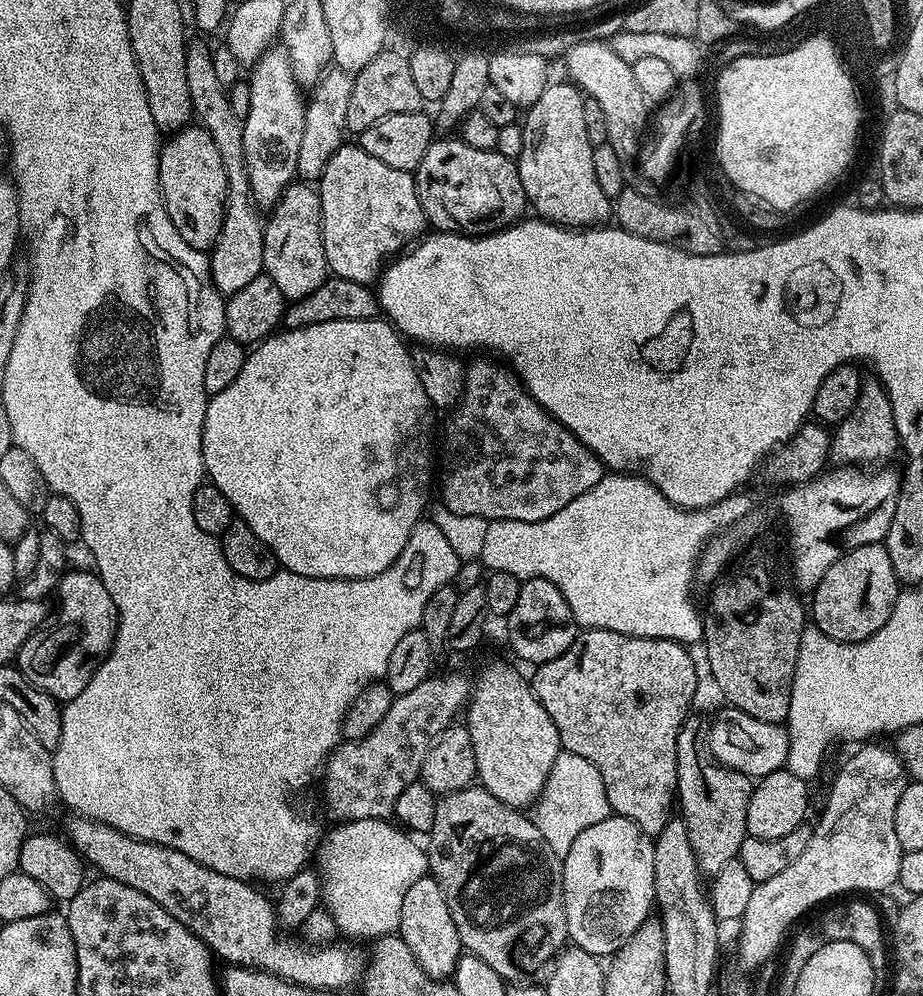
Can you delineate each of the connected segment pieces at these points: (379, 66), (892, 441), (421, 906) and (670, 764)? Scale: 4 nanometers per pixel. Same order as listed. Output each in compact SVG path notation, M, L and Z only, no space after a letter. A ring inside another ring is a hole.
M385 50L379 52L363 70L355 73L350 103L346 105L346 126L349 133L359 134L366 130L366 126L374 126L374 122L379 122L389 114L419 112L421 108L422 101L418 86L414 86L414 78L410 75L408 56Z
M865 379L861 383L854 410L850 410L850 414L842 423L835 425L831 433L828 445L831 463L836 466L880 466L888 462L892 455L897 455L897 452L898 437L894 426L894 410L890 406L886 390L879 380Z
M432 875L418 878L418 882L414 882L410 890L406 890L406 898L402 898L398 935L406 942L406 946L410 946L418 966L422 966L422 970L426 970L428 976L444 980L455 972L456 964L462 955L460 935L454 926L450 906L446 906L442 886L438 886Z
M590 628L581 631L577 635L576 641L565 652L558 654L558 658L539 665L533 671L536 673L530 676L532 692L536 695L536 700L542 702L546 714L550 714L550 722L554 722L554 726L558 730L561 749L586 758L586 761L590 762L602 776L611 811L617 816L625 816L630 822L634 822L634 826L638 826L645 834L653 838L667 826L669 820L673 819L674 805L678 800L676 795L678 734L685 720L689 719L688 707L691 706L692 699L696 696L696 664L688 652L691 651L679 640L651 640L645 636L627 636L626 634L618 634L614 630Z

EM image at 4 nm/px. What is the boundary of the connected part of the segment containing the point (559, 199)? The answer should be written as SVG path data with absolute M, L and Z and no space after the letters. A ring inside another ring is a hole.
M556 82L549 83L546 90L542 90L542 98L538 98L538 102L534 102L534 106L527 109L525 118L522 120L522 127L524 129L524 137L522 138L522 154L518 161L518 167L520 170L520 177L522 178L522 186L524 192L528 195L528 203L531 211L539 219L548 220L551 224L561 224L563 228L594 228L605 223L604 220L613 215L614 204L613 201L606 195L602 194L602 186L598 186L598 177L594 175L594 158L592 157L593 144L590 142L590 138L586 138L586 118L584 117L584 102L585 97L582 95L579 88L571 82L563 82L564 84L556 84Z

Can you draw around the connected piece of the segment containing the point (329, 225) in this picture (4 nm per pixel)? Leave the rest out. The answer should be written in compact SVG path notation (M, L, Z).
M345 143L334 158L326 162L326 170L318 181L318 191L328 271L341 280L375 285L389 261L401 255L413 242L419 241L425 231L426 221L418 202L415 175L406 170L394 170L394 166L378 162L378 158L370 158L370 154L355 143Z

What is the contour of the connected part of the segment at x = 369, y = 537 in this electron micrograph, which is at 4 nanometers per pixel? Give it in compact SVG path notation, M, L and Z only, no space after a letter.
M384 318L359 320L358 322L322 322L318 326L280 330L255 345L245 355L244 365L242 371L238 374L238 378L234 378L234 382L230 382L230 386L226 386L226 390L222 390L210 397L206 418L204 419L204 429L202 430L202 458L204 459L204 470L207 479L223 494L226 502L230 502L233 513L239 517L243 524L250 526L250 530L254 530L256 537L276 555L281 569L294 574L309 576L310 578L326 578L327 580L365 580L374 574L382 574L394 563L398 558L398 554L402 554L414 526L425 515L424 507L428 504L428 487L431 484L433 487L434 484L434 448L432 452L432 415L434 415L434 409L432 403L426 398L426 390L422 390L422 382L418 382L418 370L412 361L412 352L407 346L409 347L400 333Z

